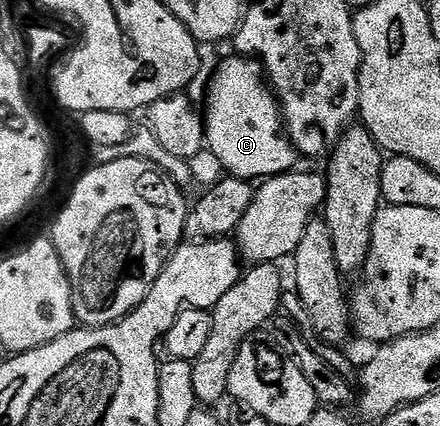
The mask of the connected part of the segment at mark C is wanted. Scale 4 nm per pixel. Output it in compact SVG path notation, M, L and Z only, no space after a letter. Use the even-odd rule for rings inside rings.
M232 55L229 61L217 64L208 82L204 107L206 148L216 156L227 176L256 183L295 170L299 154L286 134L280 102L266 84L261 66L255 60Z

